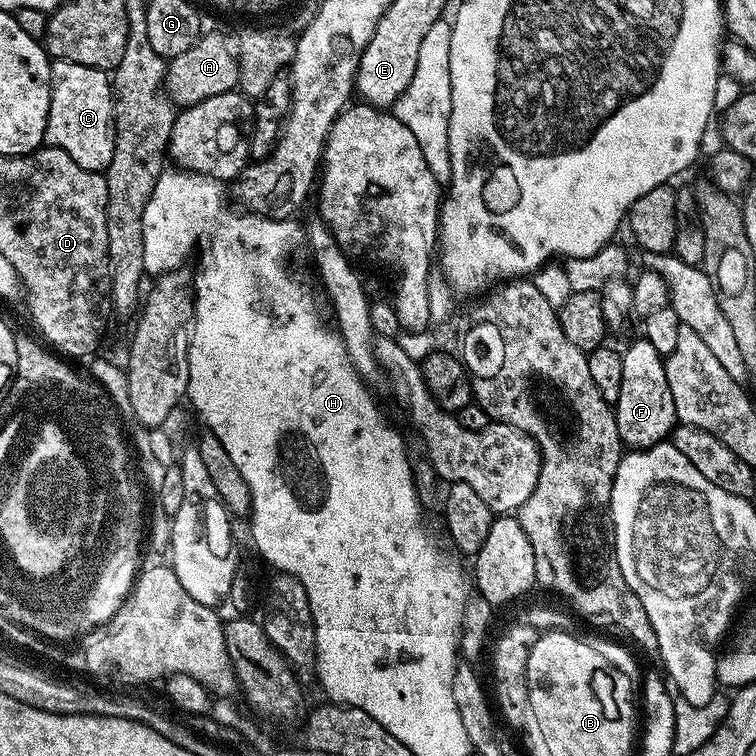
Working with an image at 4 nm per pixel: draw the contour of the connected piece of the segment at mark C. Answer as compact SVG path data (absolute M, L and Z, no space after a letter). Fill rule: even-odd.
M52 60L50 110L44 131L47 147L66 150L82 170L104 172L110 166L110 158L114 158L115 117L109 73L78 62Z

